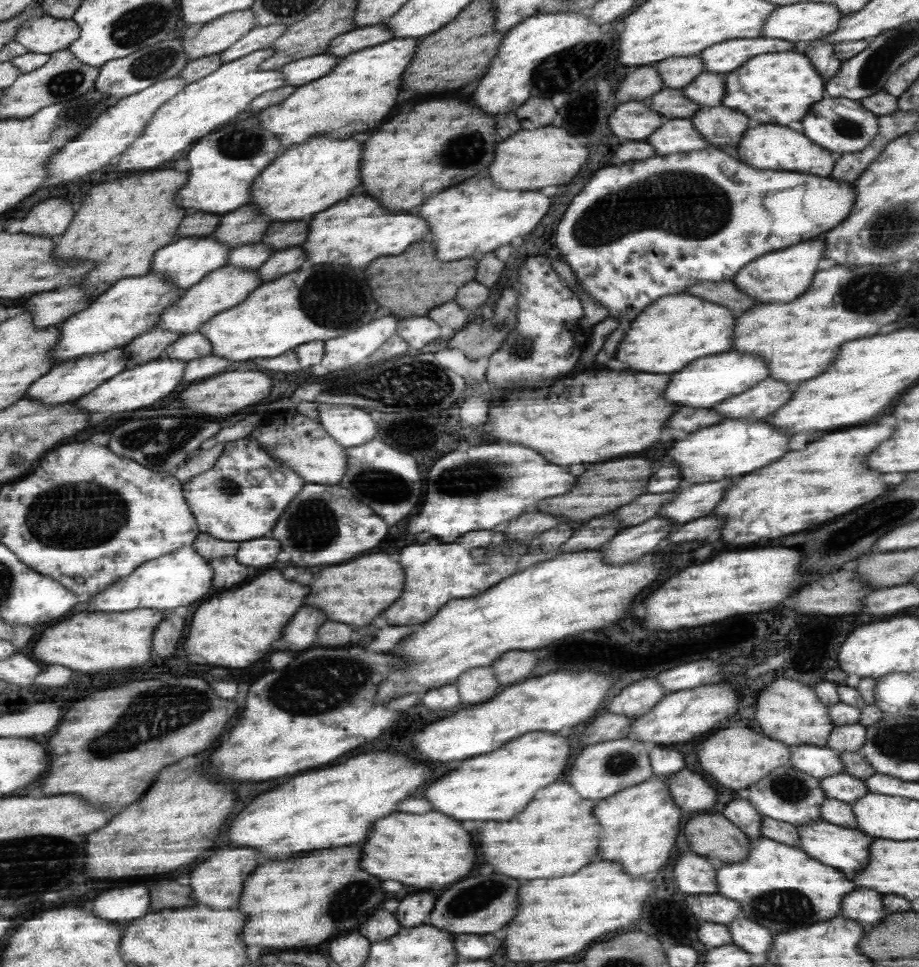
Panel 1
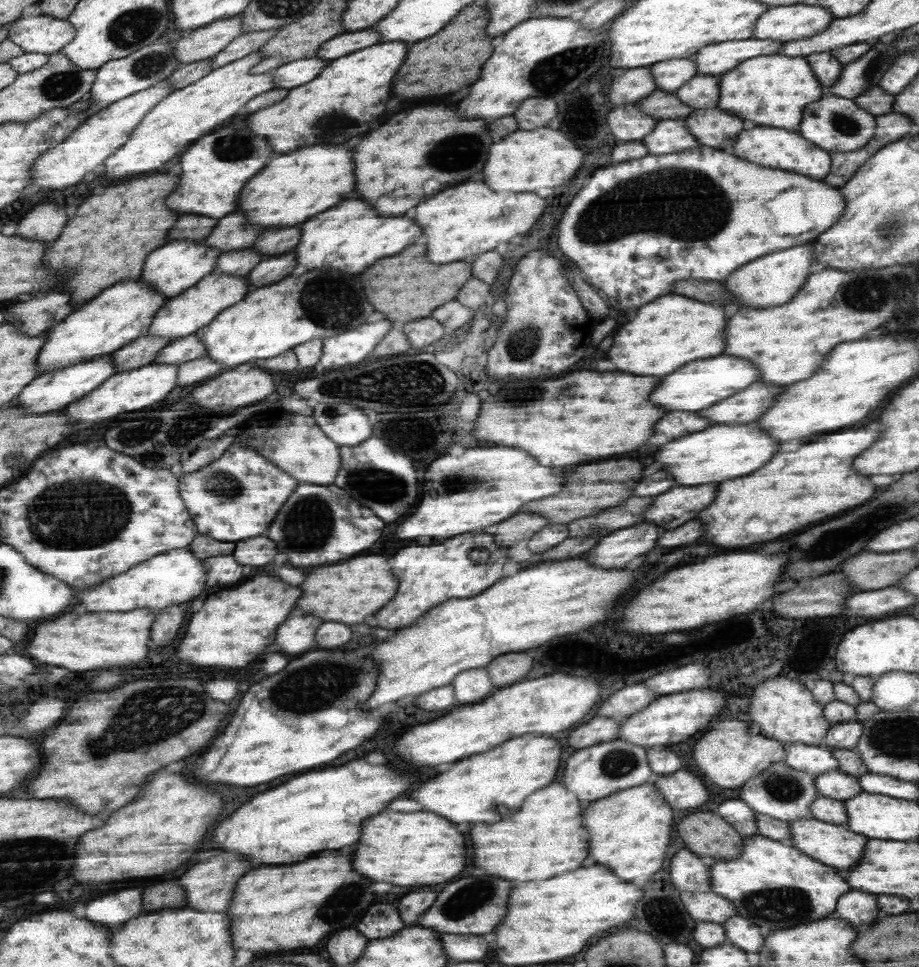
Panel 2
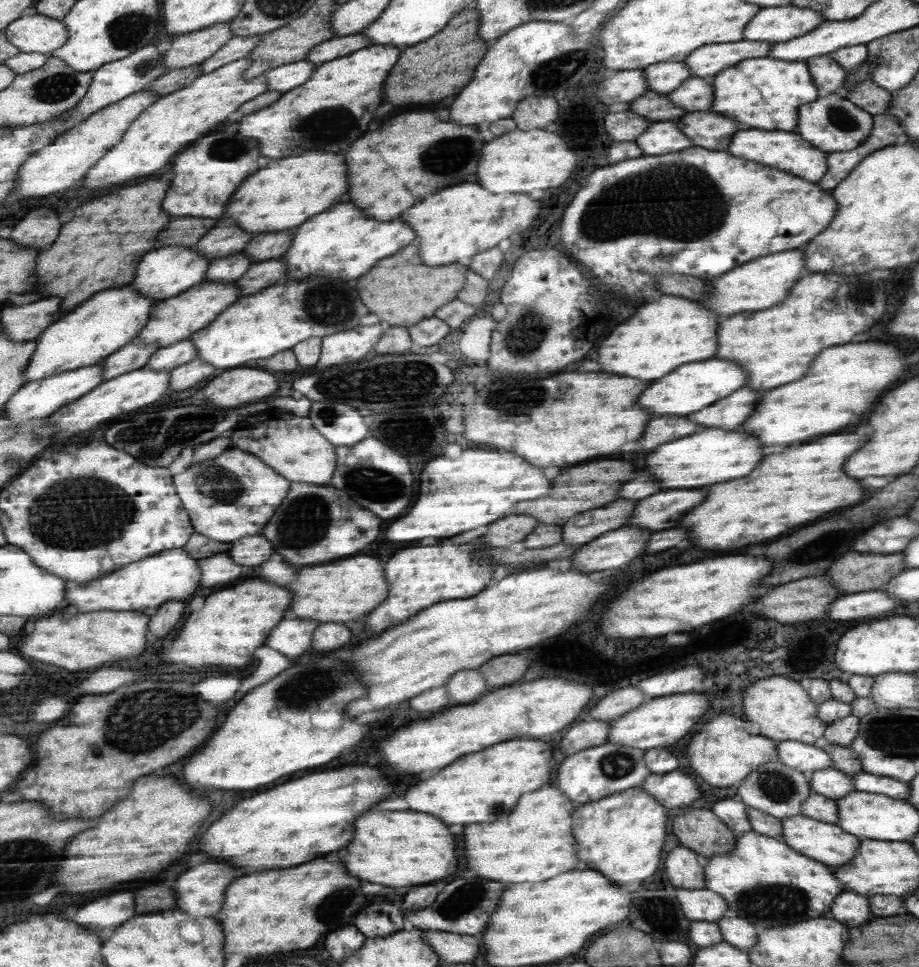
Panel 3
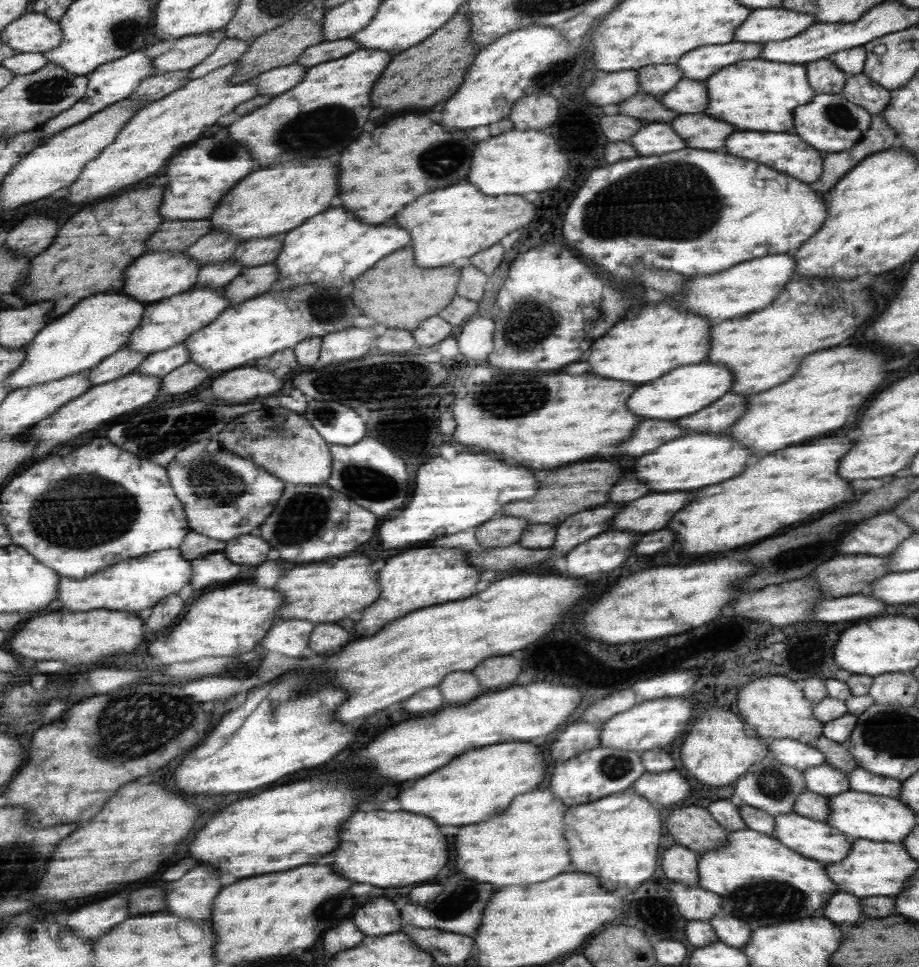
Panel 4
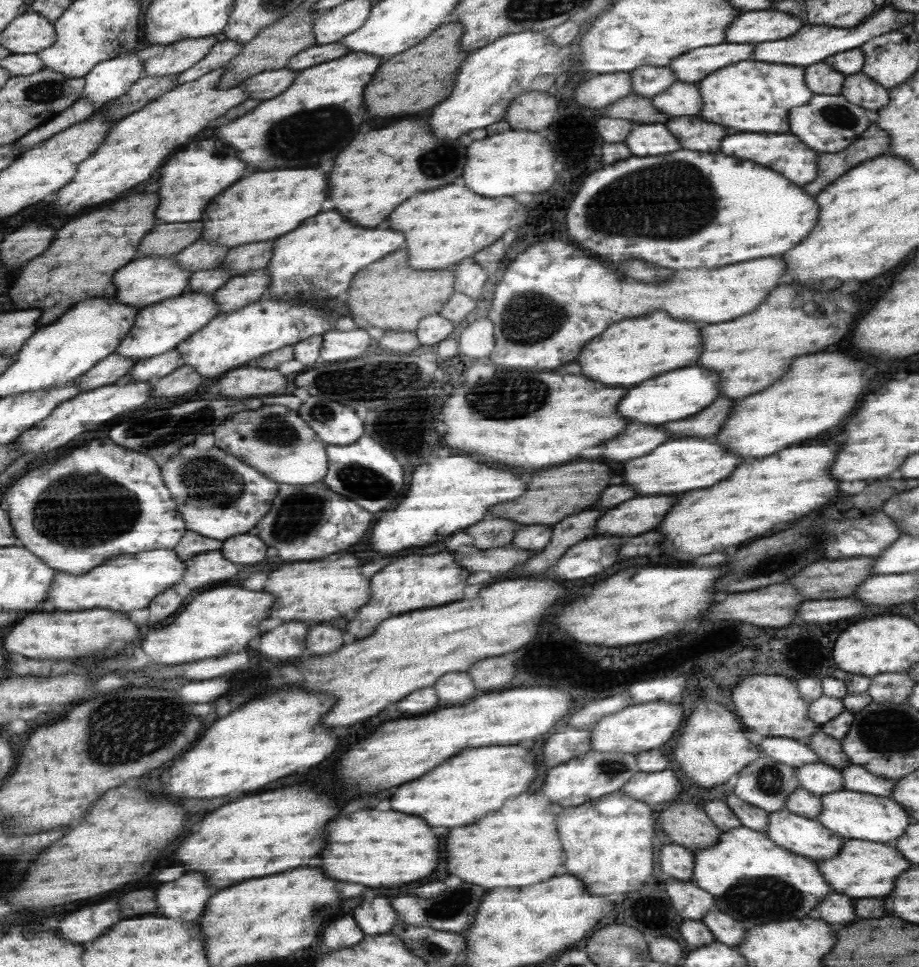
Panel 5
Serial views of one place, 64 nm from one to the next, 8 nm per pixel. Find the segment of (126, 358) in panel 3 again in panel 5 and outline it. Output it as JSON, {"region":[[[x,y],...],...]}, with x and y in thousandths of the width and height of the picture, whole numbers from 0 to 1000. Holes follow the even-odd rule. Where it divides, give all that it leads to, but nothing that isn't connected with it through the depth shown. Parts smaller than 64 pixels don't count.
{"region":[[[123,365],[85,391],[86,407],[136,392],[149,372]]]}

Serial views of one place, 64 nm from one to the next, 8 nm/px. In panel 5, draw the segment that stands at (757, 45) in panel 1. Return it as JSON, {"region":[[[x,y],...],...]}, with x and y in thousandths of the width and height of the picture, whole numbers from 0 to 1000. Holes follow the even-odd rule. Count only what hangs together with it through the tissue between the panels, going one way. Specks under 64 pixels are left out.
{"region":[[[781,46],[773,50],[760,50],[742,58],[742,62],[733,62],[729,70],[738,74],[738,83],[744,85],[762,85],[770,77],[801,66],[805,62],[816,62],[820,56],[818,46]]]}

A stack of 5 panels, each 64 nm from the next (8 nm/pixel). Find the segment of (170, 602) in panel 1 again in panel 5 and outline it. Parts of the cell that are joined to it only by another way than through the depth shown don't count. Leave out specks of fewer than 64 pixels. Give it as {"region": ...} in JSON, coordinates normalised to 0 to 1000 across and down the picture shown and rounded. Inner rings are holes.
{"region":[[[168,569],[168,571],[155,571],[150,575],[123,575],[110,583],[111,587],[104,587],[89,596],[76,596],[71,592],[61,592],[55,610],[59,616],[54,616],[54,626],[59,631],[98,631],[98,629],[112,629],[124,633],[144,633],[152,629],[161,629],[165,618],[170,614],[178,612],[194,602],[200,596],[202,583],[194,577],[189,569]]]}

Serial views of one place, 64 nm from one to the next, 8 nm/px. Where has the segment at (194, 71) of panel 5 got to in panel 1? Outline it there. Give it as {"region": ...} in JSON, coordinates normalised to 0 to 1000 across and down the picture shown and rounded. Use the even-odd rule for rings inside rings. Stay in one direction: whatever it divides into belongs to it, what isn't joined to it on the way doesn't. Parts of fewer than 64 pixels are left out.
{"region":[[[294,25],[294,27],[277,28],[272,34],[263,37],[261,41],[240,54],[243,66],[259,62],[273,54],[295,50],[298,43],[311,32],[309,25]]]}

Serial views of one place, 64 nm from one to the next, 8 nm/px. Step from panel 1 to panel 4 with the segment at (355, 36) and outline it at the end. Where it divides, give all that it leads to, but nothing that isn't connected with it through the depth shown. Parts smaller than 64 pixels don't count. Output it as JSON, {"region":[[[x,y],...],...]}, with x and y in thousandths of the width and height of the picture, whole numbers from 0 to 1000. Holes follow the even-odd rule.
{"region":[[[381,40],[350,42],[348,46],[336,49],[335,52],[330,54],[328,60],[320,65],[337,70],[338,68],[357,64],[357,62],[374,60],[392,50],[392,44]]]}

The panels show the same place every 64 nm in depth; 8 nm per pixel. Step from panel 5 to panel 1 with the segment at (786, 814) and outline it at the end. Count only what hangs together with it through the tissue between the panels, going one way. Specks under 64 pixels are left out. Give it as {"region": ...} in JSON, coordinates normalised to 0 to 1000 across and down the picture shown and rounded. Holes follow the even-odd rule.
{"region":[[[886,848],[879,852],[866,854],[872,865],[872,878],[880,882],[882,886],[894,890],[894,893],[912,898],[914,902],[921,902],[921,906],[929,908],[934,902],[940,900],[940,896],[945,893],[947,887],[947,873],[949,873],[949,865],[936,860],[936,858],[927,858],[927,856],[916,856],[916,853],[903,852],[903,849]]]}

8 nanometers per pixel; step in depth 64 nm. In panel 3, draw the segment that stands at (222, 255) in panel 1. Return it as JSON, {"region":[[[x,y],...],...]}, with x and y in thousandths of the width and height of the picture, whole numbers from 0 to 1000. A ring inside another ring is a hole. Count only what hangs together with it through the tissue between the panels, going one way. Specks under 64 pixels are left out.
{"region":[[[185,253],[176,256],[168,256],[161,261],[149,276],[147,289],[141,292],[160,307],[165,307],[171,311],[184,309],[185,307],[197,305],[197,302],[205,301],[206,298],[223,291],[223,284],[227,279],[230,270],[219,261],[211,256],[202,256],[200,253]]]}

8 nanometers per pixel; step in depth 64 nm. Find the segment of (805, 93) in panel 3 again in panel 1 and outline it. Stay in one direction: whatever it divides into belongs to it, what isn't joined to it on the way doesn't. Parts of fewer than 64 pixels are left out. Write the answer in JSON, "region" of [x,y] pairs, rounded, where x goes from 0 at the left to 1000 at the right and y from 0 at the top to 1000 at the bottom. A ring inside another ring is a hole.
{"region":[[[844,54],[816,62],[812,70],[794,74],[790,79],[790,99],[788,110],[803,112],[812,120],[823,122],[834,128],[855,128],[866,126],[877,120],[879,112],[897,101],[897,81],[884,68],[879,58],[871,54]]]}

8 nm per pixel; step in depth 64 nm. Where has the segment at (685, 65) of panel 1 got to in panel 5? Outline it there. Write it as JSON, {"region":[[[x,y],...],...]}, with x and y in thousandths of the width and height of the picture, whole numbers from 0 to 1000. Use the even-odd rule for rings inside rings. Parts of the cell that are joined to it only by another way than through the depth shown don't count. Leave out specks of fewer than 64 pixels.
{"region":[[[699,68],[688,74],[688,93],[696,99],[714,99],[736,85],[736,77],[729,70]]]}

